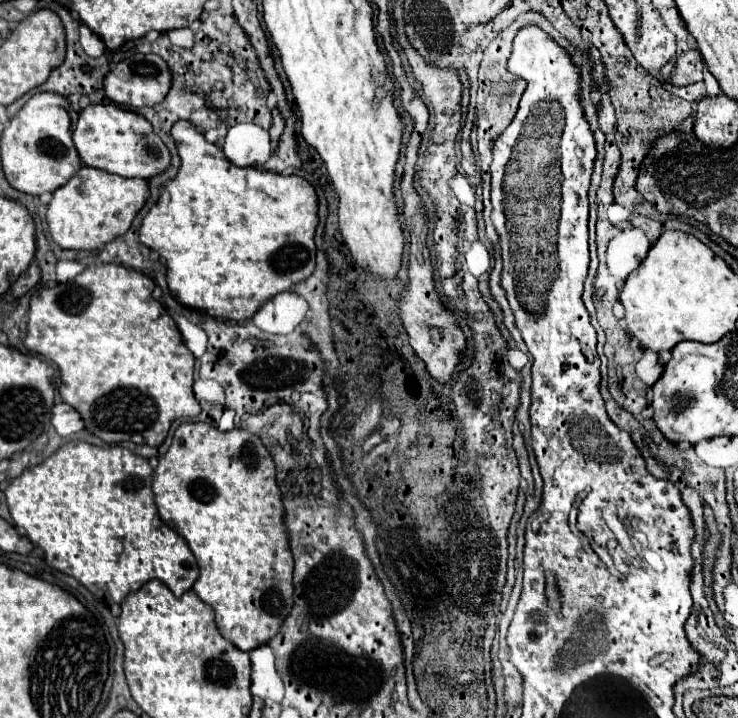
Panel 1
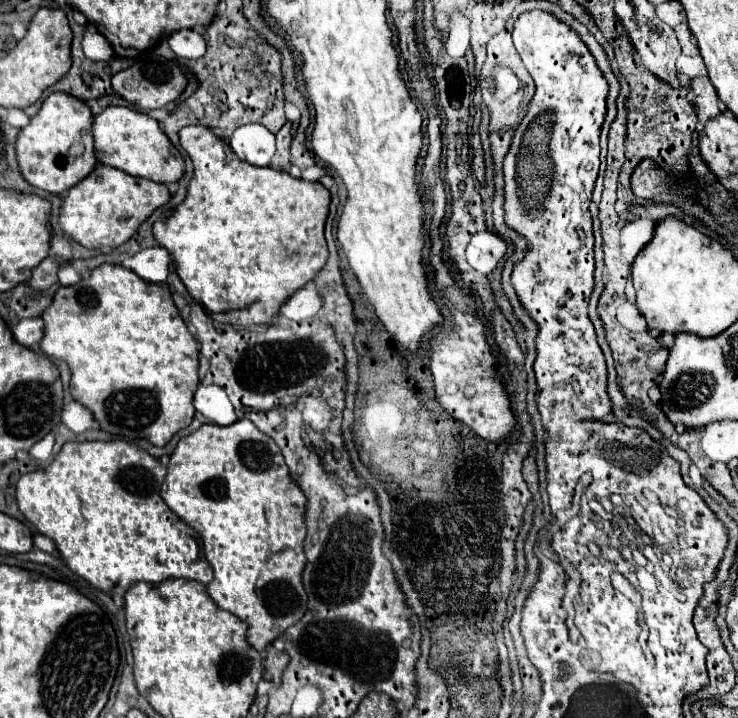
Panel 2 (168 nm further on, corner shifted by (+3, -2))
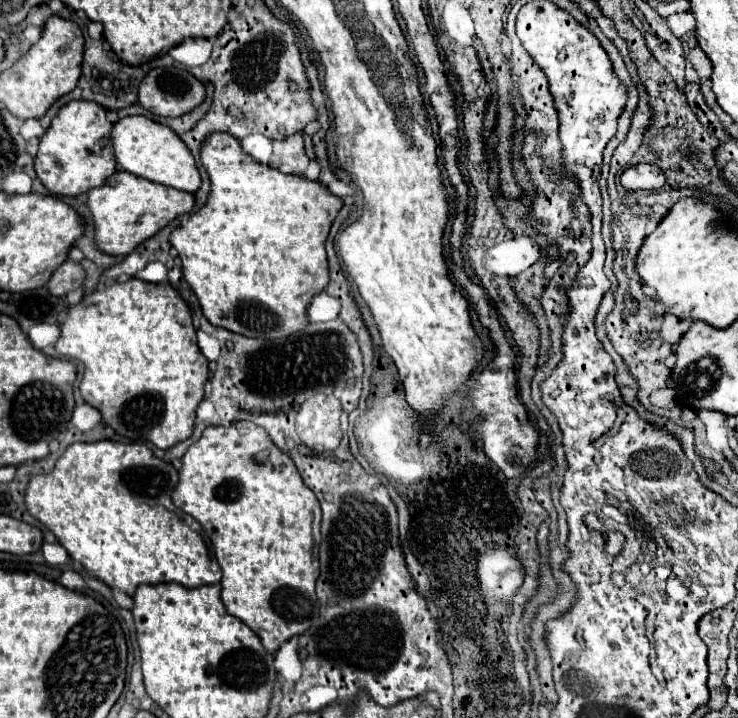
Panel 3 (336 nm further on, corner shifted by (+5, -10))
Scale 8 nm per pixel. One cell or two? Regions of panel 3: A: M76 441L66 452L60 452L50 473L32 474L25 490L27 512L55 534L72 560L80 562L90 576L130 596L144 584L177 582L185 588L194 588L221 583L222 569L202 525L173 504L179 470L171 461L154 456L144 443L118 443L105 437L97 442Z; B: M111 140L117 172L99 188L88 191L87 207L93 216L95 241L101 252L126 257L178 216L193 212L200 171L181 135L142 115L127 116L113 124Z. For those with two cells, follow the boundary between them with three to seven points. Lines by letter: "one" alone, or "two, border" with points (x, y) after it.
A: one
B: two, border (118, 170), (130, 171), (135, 175), (140, 175), (157, 183), (193, 193)

